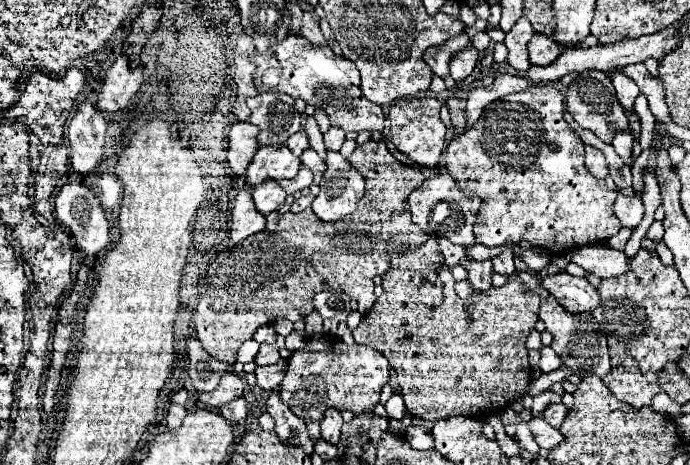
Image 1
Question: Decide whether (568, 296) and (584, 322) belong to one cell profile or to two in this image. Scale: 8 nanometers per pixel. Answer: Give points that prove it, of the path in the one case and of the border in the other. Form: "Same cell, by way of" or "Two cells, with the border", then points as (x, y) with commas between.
Two cells, with the border (550, 294), (554, 295), (559, 300), (560, 306), (563, 306), (567, 311), (570, 311), (571, 313), (592, 313)

